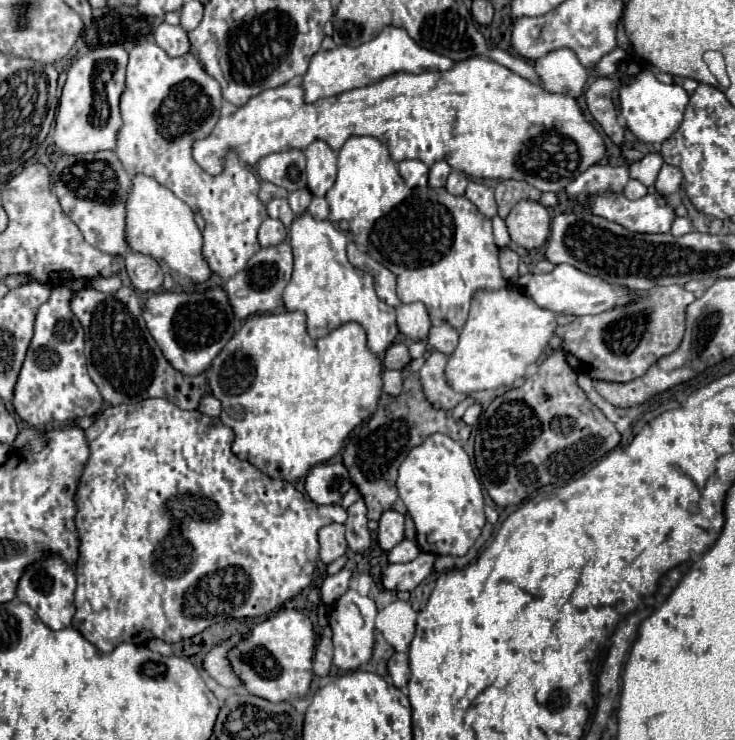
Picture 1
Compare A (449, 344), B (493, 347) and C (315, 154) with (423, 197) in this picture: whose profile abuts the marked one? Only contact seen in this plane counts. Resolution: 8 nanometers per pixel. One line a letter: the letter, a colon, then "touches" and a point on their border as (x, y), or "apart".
A: touches (449, 323)
B: touches (476, 291)
C: touches (335, 175)

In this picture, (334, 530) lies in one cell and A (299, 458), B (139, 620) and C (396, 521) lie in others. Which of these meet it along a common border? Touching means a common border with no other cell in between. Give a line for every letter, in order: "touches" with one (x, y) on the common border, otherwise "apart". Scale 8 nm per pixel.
A: apart
B: touches (318, 539)
C: apart

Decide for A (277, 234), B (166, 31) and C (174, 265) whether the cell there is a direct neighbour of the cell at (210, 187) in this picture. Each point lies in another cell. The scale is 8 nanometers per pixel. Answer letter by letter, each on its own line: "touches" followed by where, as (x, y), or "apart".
A: touches (257, 233)
B: touches (167, 53)
C: touches (168, 189)

